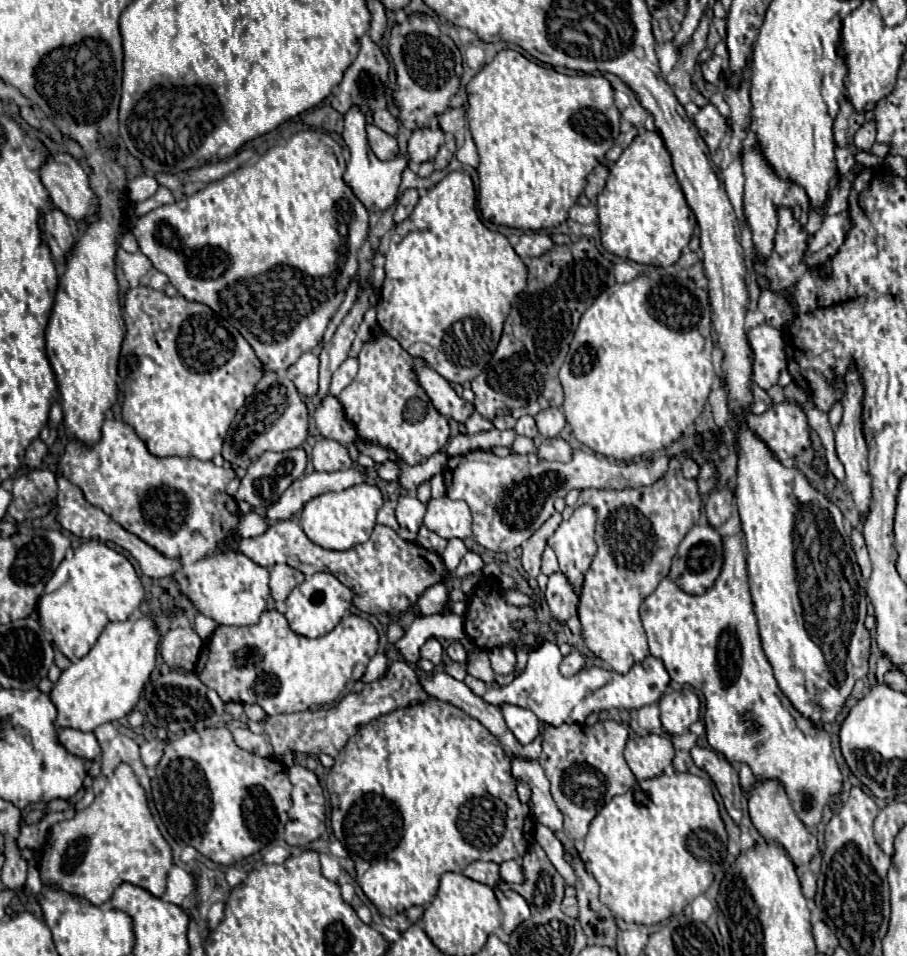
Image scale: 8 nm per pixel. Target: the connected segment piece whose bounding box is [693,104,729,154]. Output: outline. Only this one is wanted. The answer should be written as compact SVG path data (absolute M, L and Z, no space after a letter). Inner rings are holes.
M707 104L705 108L699 110L699 114L695 116L695 126L701 132L701 138L705 140L705 144L709 146L709 152L715 154L715 150L719 148L725 132L729 130L729 122L725 116L719 114L719 110L713 104Z

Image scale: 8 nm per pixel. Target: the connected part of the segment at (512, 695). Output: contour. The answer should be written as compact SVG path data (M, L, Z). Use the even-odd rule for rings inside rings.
M543 641L543 644L539 644L535 650L529 652L529 662L519 678L515 678L511 684L499 690L487 688L483 700L495 706L501 706L505 702L515 706L519 704L535 712L539 720L551 726L561 726L561 724L583 724L591 712L603 712L611 708L637 710L641 706L657 704L661 694L669 686L669 674L663 662L655 656L647 656L643 662L633 664L633 668L627 674L619 674L599 666L585 666L579 674L571 678L559 674L562 658L563 655L555 643Z

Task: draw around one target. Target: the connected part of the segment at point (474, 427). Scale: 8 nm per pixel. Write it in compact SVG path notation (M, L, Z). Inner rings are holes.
M473 412L473 414L469 416L469 420L465 422L465 426L467 426L467 432L469 432L469 434L481 432L481 430L491 430L491 428L493 428L493 424L491 424L489 420L485 420L483 416L479 416L479 412Z

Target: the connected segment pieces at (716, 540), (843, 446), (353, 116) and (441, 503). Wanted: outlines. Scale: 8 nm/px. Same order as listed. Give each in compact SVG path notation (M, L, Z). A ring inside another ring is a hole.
M697 524L681 540L679 550L677 550L675 558L673 558L669 578L675 580L679 584L679 588L685 590L687 594L703 594L709 586L713 586L715 578L721 572L721 566L723 566L723 542L721 542L721 536L709 524L707 526Z
M851 368L845 376L847 382L847 390L845 390L845 398L843 398L843 420L835 432L835 442L837 442L837 456L845 466L845 484L851 492L851 498L861 514L867 516L867 512L871 510L871 476L867 470L867 444L863 438L863 430L861 430L861 400L863 400L863 386L859 380L859 372L855 368Z
M351 108L345 114L345 130L343 130L343 140L351 150L351 160L347 164L345 170L345 182L353 188L355 196L365 204L365 208L369 212L377 212L377 210L387 210L391 204L395 204L397 200L397 190L401 184L401 172L407 166L407 160L403 155L398 153L393 160L389 162L381 162L369 148L367 144L367 136L365 136L365 114L359 108Z
M447 496L427 502L425 526L441 538L469 538L471 536L471 512L463 500L451 500Z

